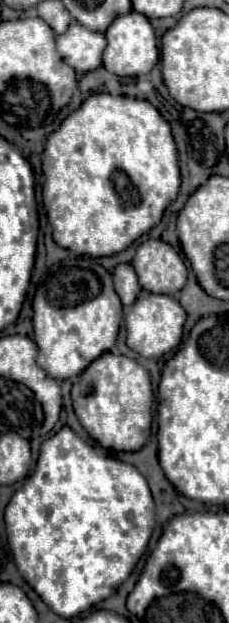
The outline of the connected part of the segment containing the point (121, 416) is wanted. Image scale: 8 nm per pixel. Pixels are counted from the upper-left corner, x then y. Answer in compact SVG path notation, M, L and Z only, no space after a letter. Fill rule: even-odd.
M104 353L92 361L72 387L72 401L82 427L104 449L138 451L148 441L154 393L150 385L150 373L144 371L144 367L140 367L134 359Z

